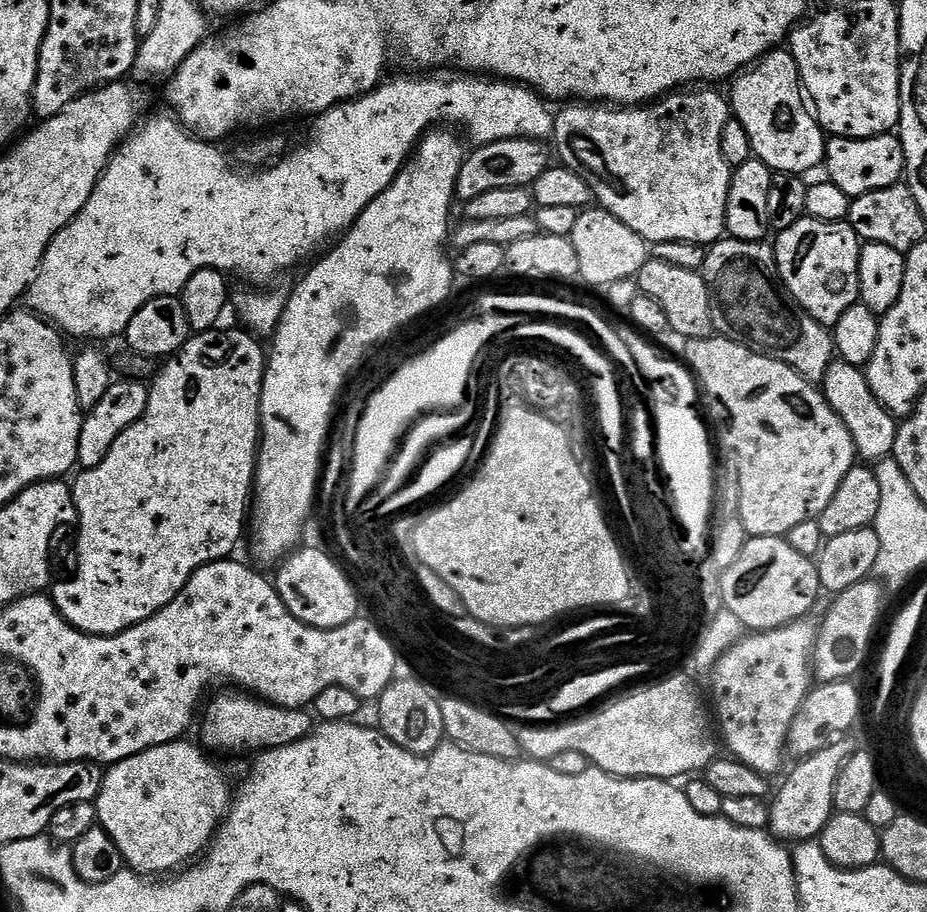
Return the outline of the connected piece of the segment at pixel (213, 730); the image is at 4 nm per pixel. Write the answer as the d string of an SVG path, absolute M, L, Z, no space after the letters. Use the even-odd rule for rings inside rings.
M252 694L236 695L240 696L216 696L212 701L207 701L208 709L207 704L203 709L202 719L199 721L200 736L204 739L203 747L213 753L244 752L247 748L281 748L283 744L293 744L302 739L314 727L313 717L308 717L307 711L279 708L277 704L270 704Z

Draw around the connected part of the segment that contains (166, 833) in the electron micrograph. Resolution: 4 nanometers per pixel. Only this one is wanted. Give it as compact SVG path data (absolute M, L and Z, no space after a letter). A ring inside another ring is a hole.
M181 738L179 740L171 740L169 744L148 748L142 754L134 754L122 762L111 765L103 773L100 782L100 792L94 801L96 816L100 819L97 821L99 827L108 831L108 836L116 843L116 851L120 853L123 863L133 872L141 874L172 874L177 870L183 869L189 862L195 861L207 849L208 845L212 843L212 838L215 836L221 820L228 814L228 809L234 799L234 788L228 785L227 774L211 760L213 757L203 747L197 746L195 748L194 745L187 744L186 741L187 739Z

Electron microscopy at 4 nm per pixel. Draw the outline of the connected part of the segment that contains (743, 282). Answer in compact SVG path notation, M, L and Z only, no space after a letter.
M721 238L704 253L702 275L710 294L712 327L727 340L772 356L804 377L820 382L834 359L834 336L788 292L780 280L773 245Z

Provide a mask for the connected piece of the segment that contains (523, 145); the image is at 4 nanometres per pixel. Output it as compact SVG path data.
M510 138L509 140L499 140L498 142L490 142L489 144L481 143L480 148L476 148L467 153L464 158L464 164L460 167L460 172L456 178L456 196L461 201L467 202L478 198L478 194L486 194L490 190L502 190L503 188L523 188L531 185L536 180L538 174L545 172L550 167L548 160L548 152L550 156L550 148L543 140L519 140L518 138Z

